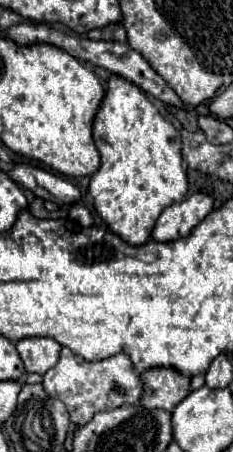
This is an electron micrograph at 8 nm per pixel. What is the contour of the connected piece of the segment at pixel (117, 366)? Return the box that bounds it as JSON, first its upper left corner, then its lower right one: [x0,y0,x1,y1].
[43,347,143,425]

